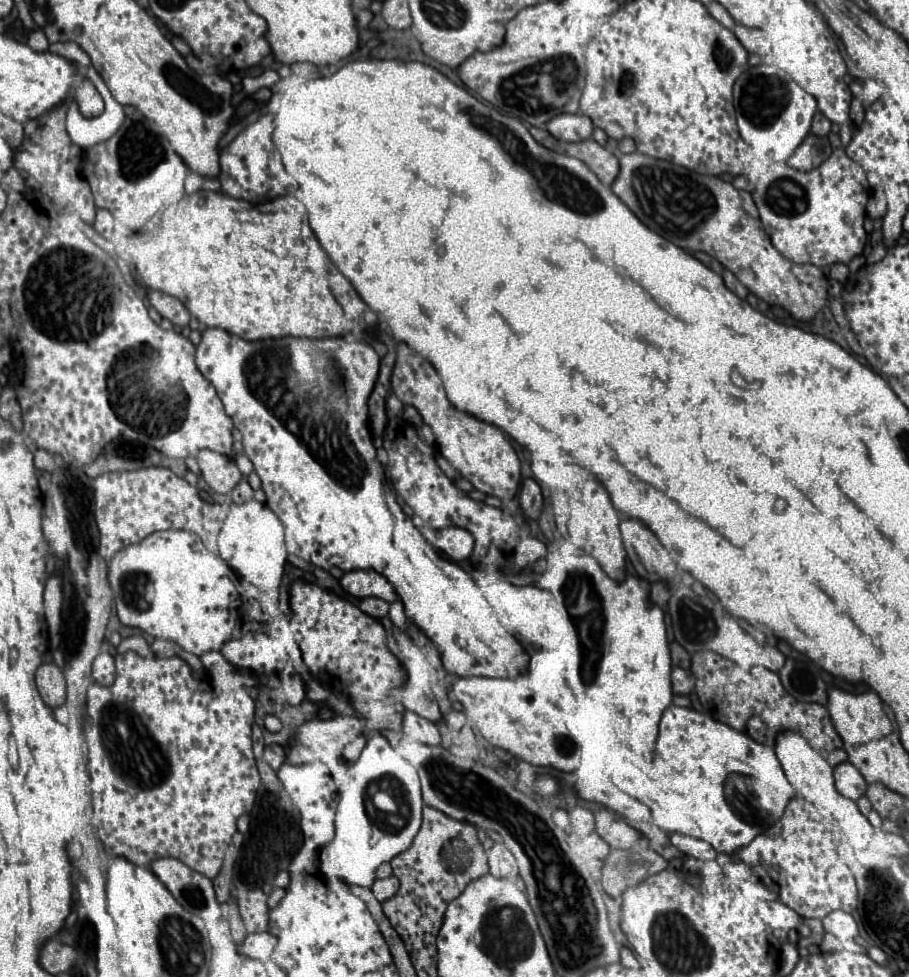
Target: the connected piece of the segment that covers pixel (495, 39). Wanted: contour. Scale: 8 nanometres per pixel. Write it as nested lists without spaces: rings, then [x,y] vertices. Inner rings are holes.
[[[498,22],[488,24],[488,26],[486,26],[486,30],[484,30],[482,40],[478,42],[478,50],[480,50],[480,52],[492,50],[494,46],[502,44],[502,36],[504,36],[504,24],[498,24]]]

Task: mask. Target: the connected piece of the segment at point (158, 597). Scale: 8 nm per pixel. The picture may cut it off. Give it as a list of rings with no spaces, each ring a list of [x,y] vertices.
[[[188,530],[154,532],[140,544],[128,546],[116,552],[112,560],[104,562],[108,566],[108,580],[114,594],[116,612],[124,626],[140,628],[154,638],[172,640],[186,652],[192,652],[196,656],[210,650],[220,650],[222,644],[232,638],[232,632],[240,622],[242,600],[238,596],[234,582],[224,574],[220,558],[208,552],[202,540],[194,532]]]

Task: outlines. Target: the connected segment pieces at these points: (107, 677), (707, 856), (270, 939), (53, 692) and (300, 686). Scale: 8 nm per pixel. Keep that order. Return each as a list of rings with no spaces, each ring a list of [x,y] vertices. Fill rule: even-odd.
[[[102,652],[96,656],[92,664],[92,678],[100,686],[112,686],[116,678],[116,670],[114,670],[114,658],[108,652]]]
[[[672,834],[670,840],[686,856],[692,856],[692,858],[698,858],[698,860],[714,860],[716,858],[714,848],[704,840],[682,836],[682,834]]]
[[[262,932],[262,934],[248,934],[246,940],[238,946],[238,954],[246,954],[248,958],[254,960],[268,960],[274,946],[276,946],[276,938],[270,932]]]
[[[42,664],[36,670],[36,688],[44,704],[50,708],[56,708],[66,700],[64,676],[56,664]]]
[[[292,676],[286,684],[284,684],[284,694],[286,694],[286,700],[296,706],[304,700],[304,682],[300,676]]]

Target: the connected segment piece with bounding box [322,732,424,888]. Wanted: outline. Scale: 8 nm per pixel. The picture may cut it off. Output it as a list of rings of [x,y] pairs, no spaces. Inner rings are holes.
[[[370,734],[360,758],[350,768],[350,782],[340,794],[336,808],[336,836],[322,852],[322,868],[326,866],[330,874],[350,886],[372,888],[378,866],[410,848],[410,842],[422,824],[422,808],[420,780],[414,766],[406,762],[382,734]],[[378,792],[392,796],[398,810],[378,810],[374,806],[374,796]]]

